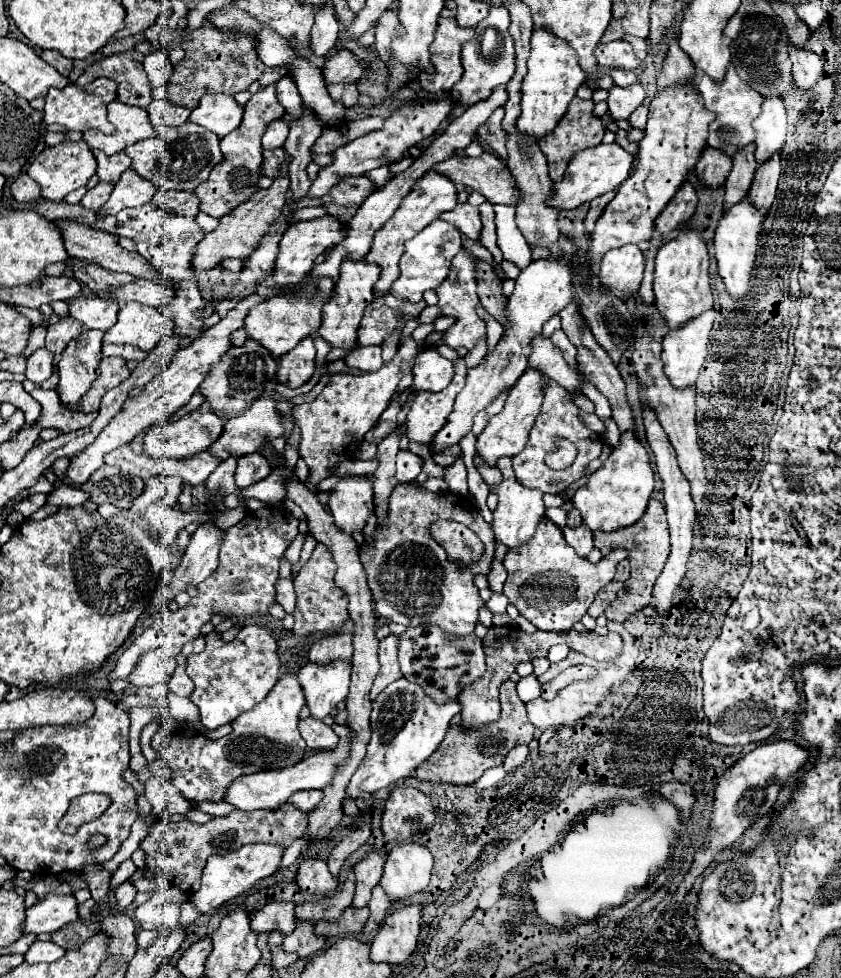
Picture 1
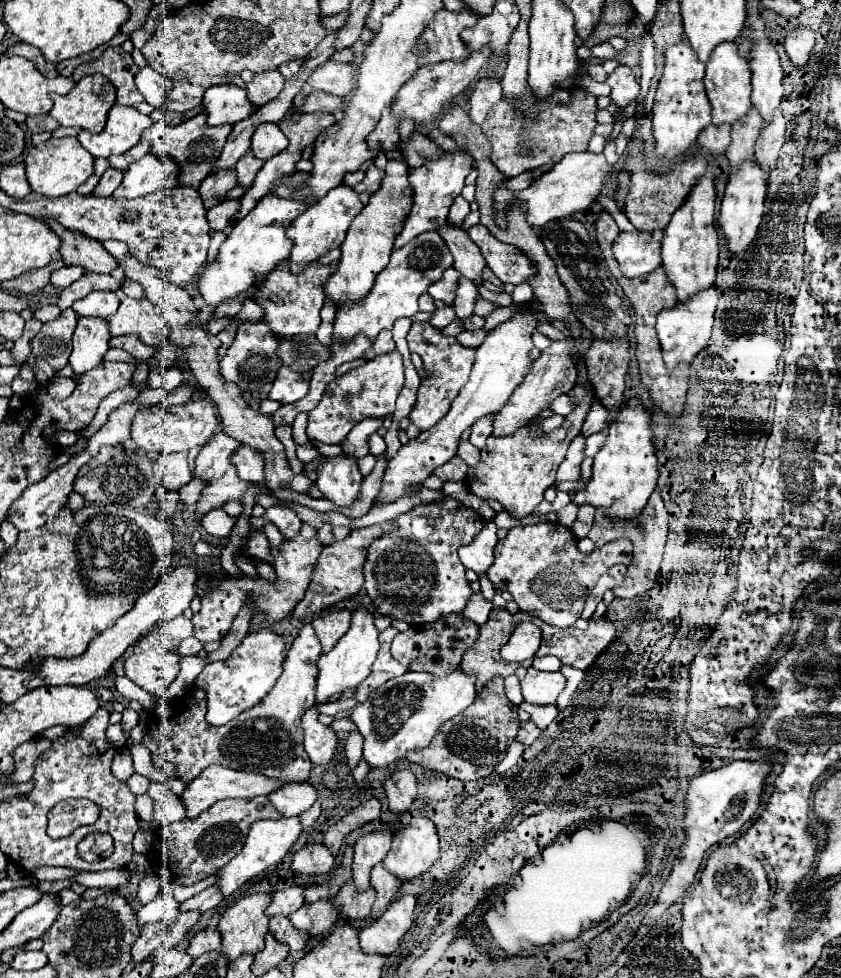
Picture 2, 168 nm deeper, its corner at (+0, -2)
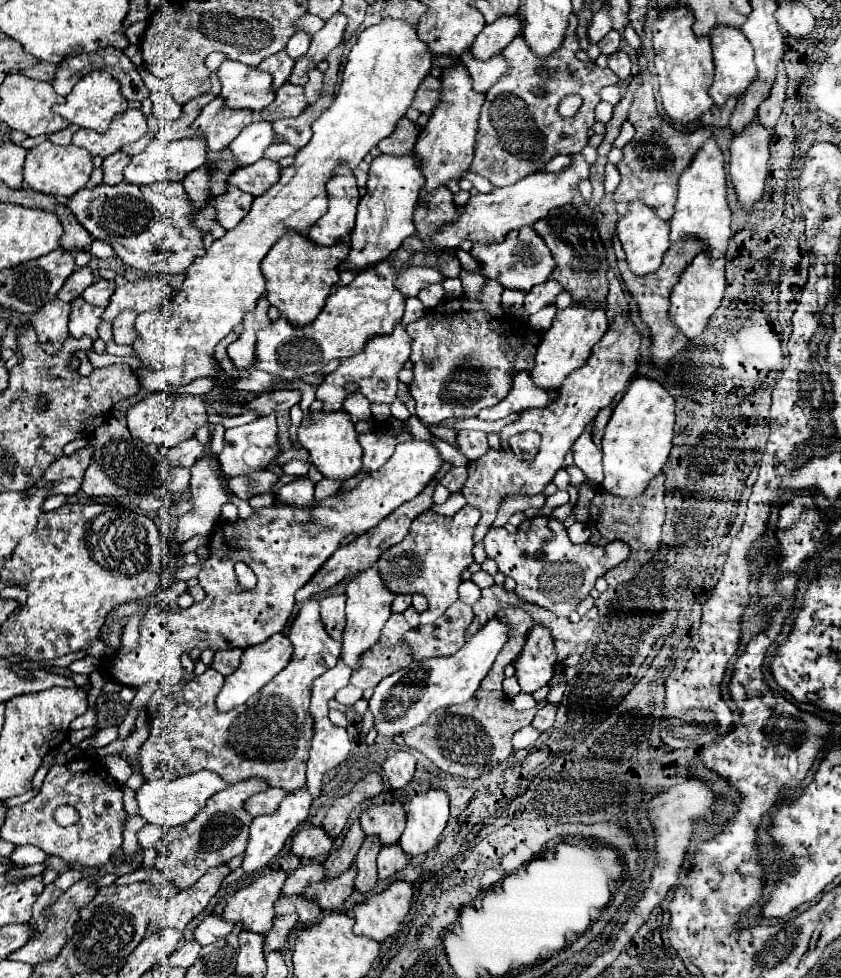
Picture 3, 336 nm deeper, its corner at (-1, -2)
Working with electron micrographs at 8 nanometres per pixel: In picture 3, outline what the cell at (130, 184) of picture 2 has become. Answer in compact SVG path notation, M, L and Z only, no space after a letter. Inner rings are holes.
M183 138L183 140L175 140L175 142L161 142L161 140L153 140L141 154L133 156L131 164L125 168L125 180L131 184L153 184L153 182L181 182L189 172L201 168L207 162L207 146L205 146L205 138Z

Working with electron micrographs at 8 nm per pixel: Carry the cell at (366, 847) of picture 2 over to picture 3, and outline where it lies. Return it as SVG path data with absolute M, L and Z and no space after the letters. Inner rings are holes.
M401 802L371 804L361 812L359 820L365 834L379 834L381 844L389 846L399 840L405 828L405 808Z

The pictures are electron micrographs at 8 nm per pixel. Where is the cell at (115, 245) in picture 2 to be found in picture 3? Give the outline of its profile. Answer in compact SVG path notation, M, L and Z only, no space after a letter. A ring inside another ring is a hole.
M93 240L93 242L91 242L91 254L93 254L95 258L111 258L111 256L115 256L113 248L107 246L107 244L101 242L101 240Z

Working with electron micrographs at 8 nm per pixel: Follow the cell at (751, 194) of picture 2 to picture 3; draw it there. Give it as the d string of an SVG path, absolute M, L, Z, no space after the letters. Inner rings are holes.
M753 118L753 122L733 138L729 150L731 150L731 162L729 162L729 174L737 192L737 200L745 206L751 208L757 200L761 200L765 192L765 178L767 178L767 160L769 160L769 140L771 132L761 126L759 118Z

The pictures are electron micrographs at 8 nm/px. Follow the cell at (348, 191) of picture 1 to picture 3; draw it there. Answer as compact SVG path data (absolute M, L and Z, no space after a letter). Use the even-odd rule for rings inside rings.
M261 158L247 168L235 170L233 176L229 176L229 184L239 186L241 190L253 196L261 196L277 182L277 178L279 178L279 164Z

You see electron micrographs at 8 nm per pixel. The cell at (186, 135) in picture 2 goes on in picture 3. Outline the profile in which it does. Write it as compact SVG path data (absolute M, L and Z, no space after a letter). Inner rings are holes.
M221 96L211 100L197 116L193 128L197 128L205 140L209 152L219 152L239 134L239 130L253 122L251 110L229 110Z

